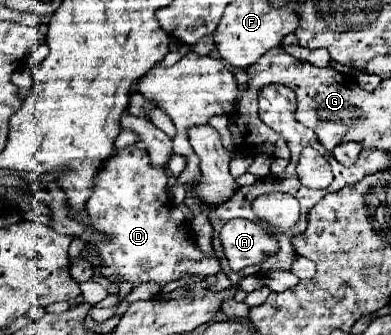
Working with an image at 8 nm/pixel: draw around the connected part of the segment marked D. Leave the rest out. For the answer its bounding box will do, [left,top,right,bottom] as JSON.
[86,146,220,286]

